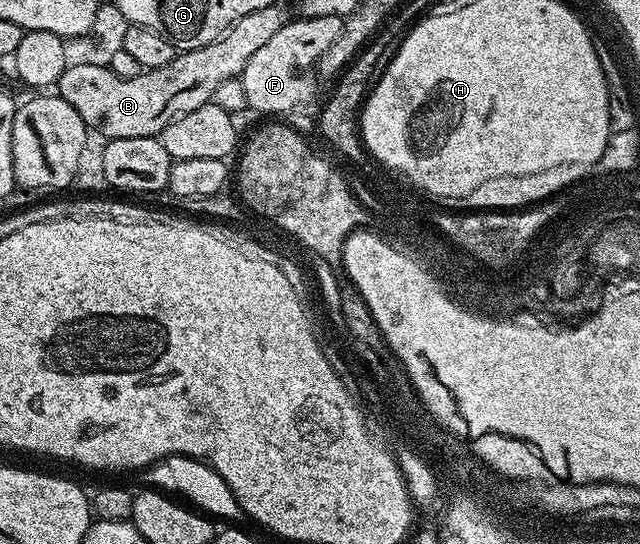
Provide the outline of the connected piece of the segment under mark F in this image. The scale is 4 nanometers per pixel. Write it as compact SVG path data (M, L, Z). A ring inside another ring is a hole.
M317 16L316 18L300 18L289 20L277 36L273 36L266 42L261 49L249 59L249 64L245 64L242 72L243 87L247 97L248 107L259 114L275 114L271 116L283 116L286 110L291 110L294 106L299 106L307 97L310 96L311 90L307 87L307 78L303 73L307 69L314 67L321 56L325 56L325 51L329 49L329 44L341 36L345 22L344 19L337 16Z

